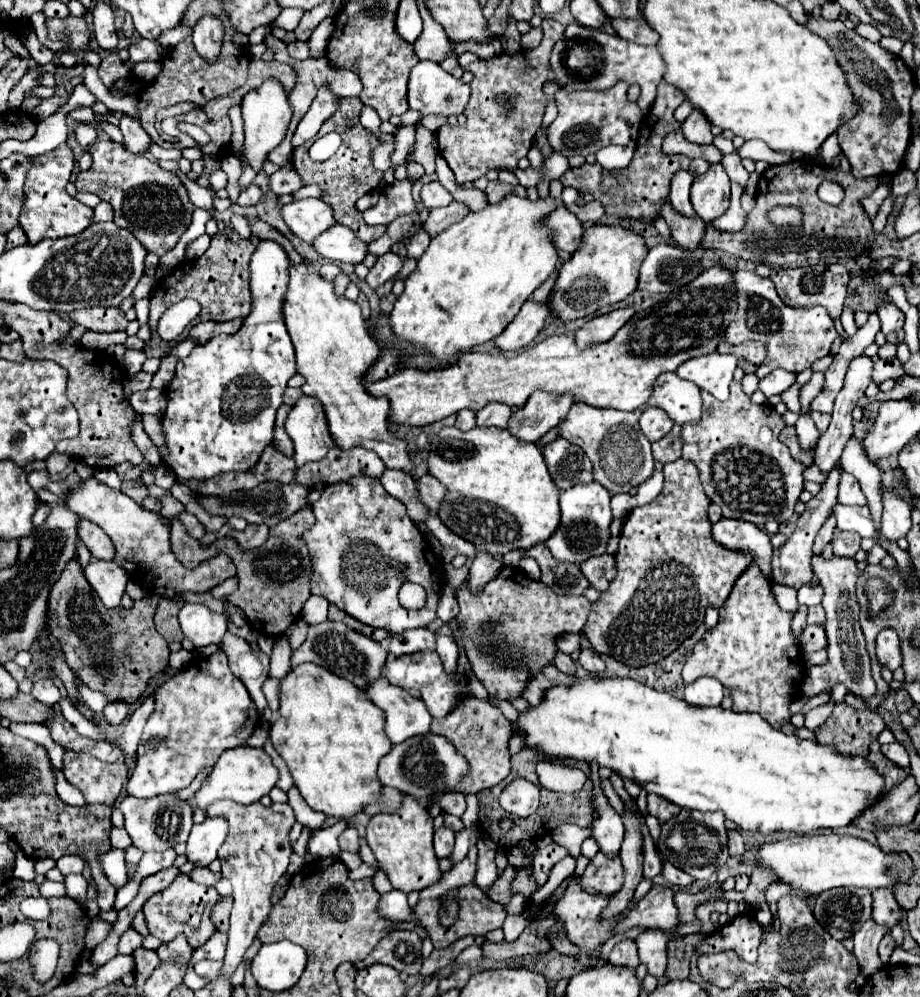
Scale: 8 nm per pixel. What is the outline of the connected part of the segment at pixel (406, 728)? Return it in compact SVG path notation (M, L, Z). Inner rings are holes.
M386 677L368 685L366 695L386 713L386 735L396 745L408 737L430 731L432 715L422 699L414 699L406 689L394 687Z

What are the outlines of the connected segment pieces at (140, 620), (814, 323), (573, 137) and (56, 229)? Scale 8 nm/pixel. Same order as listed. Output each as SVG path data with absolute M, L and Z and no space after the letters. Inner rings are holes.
M74 557L50 591L50 631L74 673L98 677L98 691L106 693L108 701L132 703L144 693L148 681L168 667L168 641L156 631L152 621L158 601L160 597L148 595L134 601L132 609L104 607L88 585L78 557Z
M736 269L732 279L738 291L738 311L736 311L736 319L728 325L724 339L732 345L738 345L746 339L756 339L766 345L768 357L756 371L758 377L764 377L774 369L800 373L804 369L810 369L816 359L828 355L830 345L834 343L838 333L834 321L822 307L792 309L784 305L772 281L758 277L754 271L748 269Z
M616 83L606 91L570 91L560 89L556 93L558 117L548 127L548 143L552 151L562 153L564 157L596 153L606 145L626 145L630 141L630 123L636 123L644 117L636 103L626 101L626 83Z
M66 143L56 147L50 153L44 153L32 159L32 169L28 171L26 185L24 185L26 201L20 213L20 227L24 229L28 243L38 243L42 239L70 237L70 235L82 233L86 227L92 225L94 211L82 205L80 201L76 201L74 197L70 197L64 189L70 179L72 167L74 167L74 157Z

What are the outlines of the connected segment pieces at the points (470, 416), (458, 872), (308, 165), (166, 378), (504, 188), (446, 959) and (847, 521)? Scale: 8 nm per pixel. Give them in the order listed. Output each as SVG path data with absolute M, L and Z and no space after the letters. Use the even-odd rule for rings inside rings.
M468 409L460 411L460 413L458 413L458 419L456 419L456 427L458 427L460 431L470 431L470 429L474 429L474 427L476 427L476 413L472 413L472 411L468 411Z
M470 847L468 855L460 863L456 863L452 867L452 871L444 873L444 877L436 885L420 891L420 897L440 897L450 889L456 889L456 887L472 883L474 873L476 873L474 869L476 869L476 847Z
M358 97L340 99L336 113L332 113L332 117L328 117L328 121L322 123L320 133L318 133L318 135L324 135L324 133L336 131L342 137L342 145L338 147L338 151L328 161L318 163L318 161L312 161L308 155L308 147L314 143L314 139L306 141L304 145L294 147L292 167L302 177L304 185L318 185L322 189L320 199L326 201L334 209L334 219L338 223L350 227L358 239L370 243L370 241L374 241L386 233L386 225L376 225L376 227L368 225L362 219L362 213L356 209L356 201L378 187L378 183L382 179L382 171L376 171L372 165L372 151L378 147L378 137L360 125L360 121L358 121L360 109L362 109L362 101Z
M166 357L162 359L160 363L160 369L154 373L154 379L152 379L152 387L156 389L166 389L174 377L174 367L176 367L176 359L174 357Z
M490 181L488 187L486 187L486 195L488 195L490 203L500 203L506 195L528 197L528 193L526 193L526 189L522 185L514 187L514 185L508 185L508 183L502 183L502 181Z
M462 937L458 939L456 943L452 943L450 947L444 947L444 949L434 949L432 955L428 959L424 959L422 963L422 969L420 969L420 975L422 977L428 977L428 975L434 975L436 971L444 969L446 965L450 965L462 949L470 947L470 945L482 945L484 943L484 937Z
M836 503L832 513L836 515L838 529L858 533L860 537L874 537L876 525L874 525L874 519L866 505L864 507L844 507L844 505Z

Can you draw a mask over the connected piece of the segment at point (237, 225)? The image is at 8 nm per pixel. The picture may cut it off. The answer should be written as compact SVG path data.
M232 215L230 223L232 223L232 229L234 229L240 237L250 237L250 235L252 235L250 225L248 225L248 221L246 221L242 215Z

